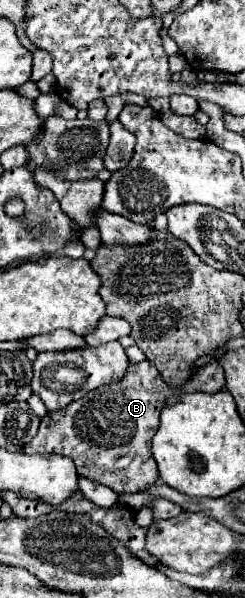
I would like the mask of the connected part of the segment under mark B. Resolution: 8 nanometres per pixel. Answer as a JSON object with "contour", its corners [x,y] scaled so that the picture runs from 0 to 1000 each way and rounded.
{"contour":[[[584,604],[584,607],[559,607],[559,610],[527,607],[518,624],[494,634],[494,640],[453,640],[453,644],[404,647],[396,654],[371,654],[363,661],[347,661],[347,667],[331,667],[314,674],[290,674],[282,681],[265,681],[249,687],[192,691],[167,701],[151,731],[94,754],[110,761],[208,761],[208,758],[265,761],[265,764],[298,768],[298,774],[314,778],[322,798],[396,804],[396,808],[461,818],[478,828],[600,821],[649,801],[641,774],[633,774],[633,768],[616,761],[616,734],[649,717],[649,691],[657,691],[673,671],[690,664],[706,664],[706,661],[788,657],[788,654],[886,657],[910,647],[918,647],[918,624],[902,620],[902,610],[886,604],[861,604],[861,607],[829,610],[820,617],[804,617],[780,627],[780,634],[731,651],[706,651],[698,644],[682,644],[624,607],[608,607],[608,604]]]}

